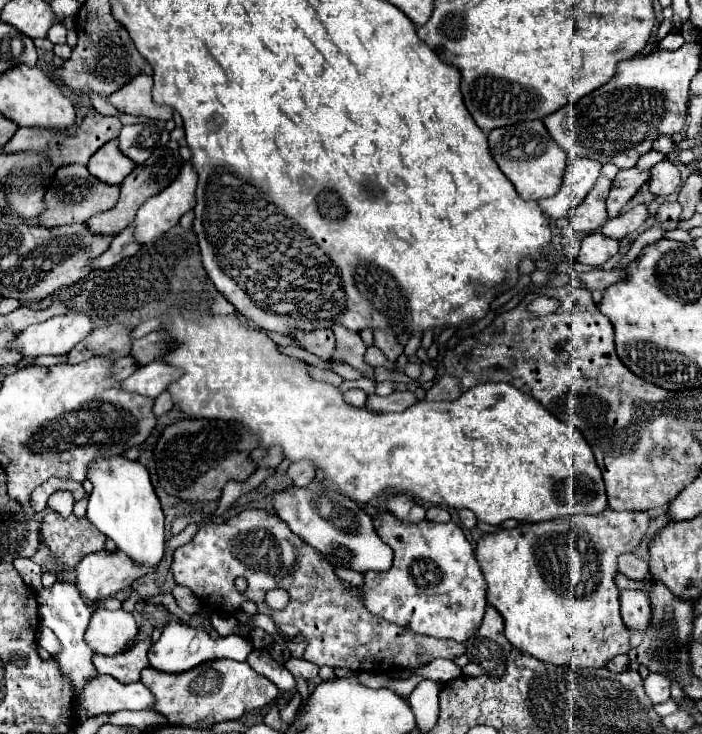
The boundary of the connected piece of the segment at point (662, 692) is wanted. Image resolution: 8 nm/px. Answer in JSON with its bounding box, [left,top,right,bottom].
[643,673,671,703]

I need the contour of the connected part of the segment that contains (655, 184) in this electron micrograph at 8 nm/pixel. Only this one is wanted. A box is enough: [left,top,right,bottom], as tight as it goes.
[649,159,681,195]

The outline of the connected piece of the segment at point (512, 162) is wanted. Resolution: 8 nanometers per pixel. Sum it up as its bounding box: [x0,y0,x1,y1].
[489,119,567,201]

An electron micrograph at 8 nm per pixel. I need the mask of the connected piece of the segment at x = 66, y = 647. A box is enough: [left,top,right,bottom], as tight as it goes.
[37,581,97,697]

